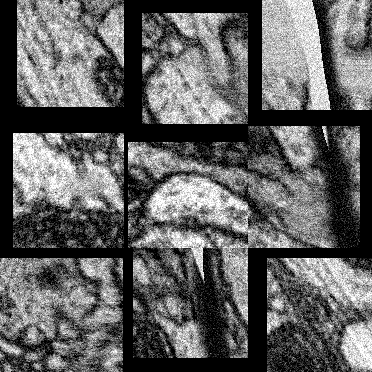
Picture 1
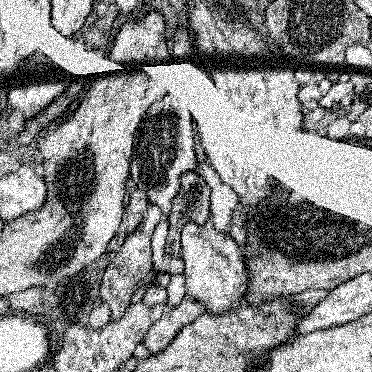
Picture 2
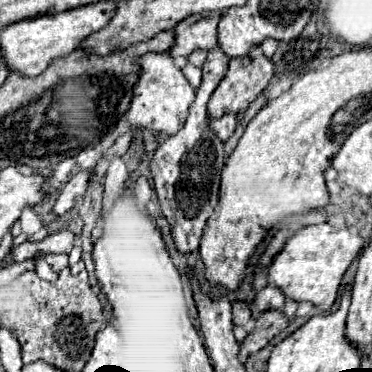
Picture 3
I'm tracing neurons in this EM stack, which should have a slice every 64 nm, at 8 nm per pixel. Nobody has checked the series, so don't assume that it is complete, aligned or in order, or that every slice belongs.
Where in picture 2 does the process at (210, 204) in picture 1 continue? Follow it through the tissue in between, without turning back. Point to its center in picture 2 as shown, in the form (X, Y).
(359, 297)

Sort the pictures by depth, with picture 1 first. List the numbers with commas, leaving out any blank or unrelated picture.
1, 3, 2

